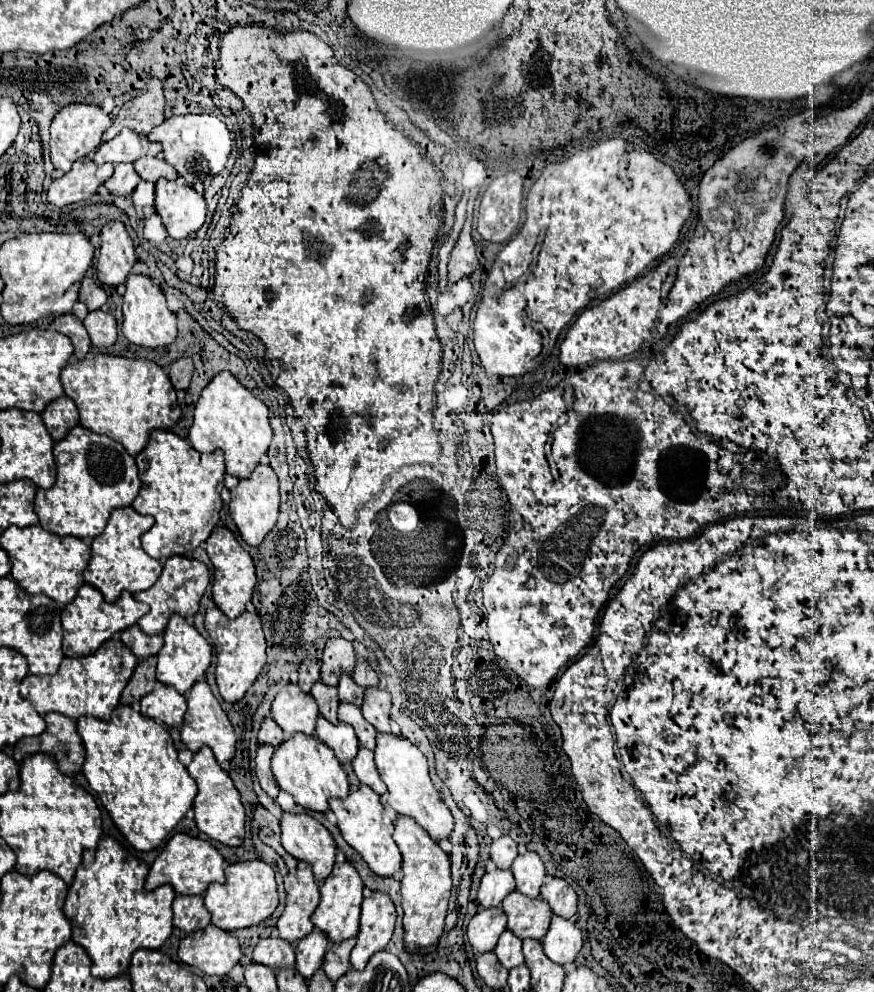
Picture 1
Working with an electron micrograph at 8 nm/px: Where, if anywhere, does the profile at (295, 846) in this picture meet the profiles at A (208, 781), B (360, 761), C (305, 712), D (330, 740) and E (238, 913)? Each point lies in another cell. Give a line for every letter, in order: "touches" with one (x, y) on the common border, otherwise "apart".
A: apart
B: apart
C: apart
D: apart
E: apart

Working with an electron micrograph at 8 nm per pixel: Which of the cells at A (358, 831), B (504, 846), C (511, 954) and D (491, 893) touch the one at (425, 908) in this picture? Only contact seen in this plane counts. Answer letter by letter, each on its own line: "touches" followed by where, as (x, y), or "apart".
A: touches (397, 846)
B: apart
C: apart
D: apart

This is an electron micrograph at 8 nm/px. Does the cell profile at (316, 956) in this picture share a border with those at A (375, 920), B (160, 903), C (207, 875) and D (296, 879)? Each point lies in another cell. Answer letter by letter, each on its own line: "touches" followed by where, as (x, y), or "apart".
A: apart
B: apart
C: apart
D: touches (303, 937)

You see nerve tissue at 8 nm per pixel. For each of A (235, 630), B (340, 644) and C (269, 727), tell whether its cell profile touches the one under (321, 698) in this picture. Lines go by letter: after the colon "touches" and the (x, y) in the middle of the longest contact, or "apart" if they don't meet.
A: apart
B: touches (327, 685)
C: apart

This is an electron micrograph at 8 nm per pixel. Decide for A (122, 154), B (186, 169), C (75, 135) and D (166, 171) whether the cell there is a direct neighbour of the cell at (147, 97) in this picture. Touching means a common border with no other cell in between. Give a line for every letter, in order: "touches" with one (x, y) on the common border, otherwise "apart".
A: touches (122, 130)
B: touches (155, 127)
C: touches (106, 130)
D: apart

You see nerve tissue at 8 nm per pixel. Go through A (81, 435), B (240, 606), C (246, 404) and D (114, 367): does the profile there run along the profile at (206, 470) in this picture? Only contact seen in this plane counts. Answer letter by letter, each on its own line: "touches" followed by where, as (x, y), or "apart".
A: touches (139, 478)
B: touches (211, 533)
C: touches (209, 452)
D: touches (149, 437)

